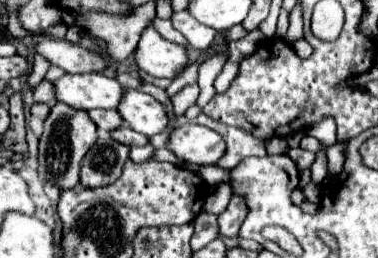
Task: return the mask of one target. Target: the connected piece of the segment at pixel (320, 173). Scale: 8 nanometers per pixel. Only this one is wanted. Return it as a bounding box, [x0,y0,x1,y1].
[311,146,328,185]

